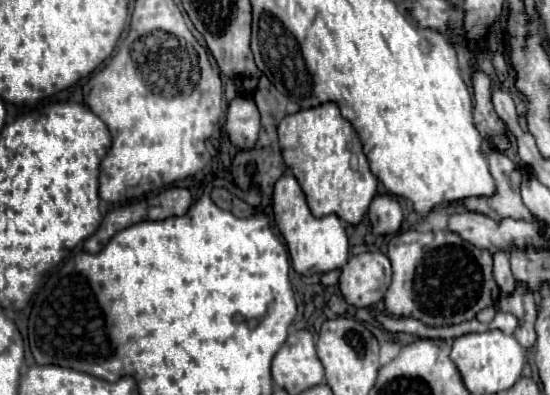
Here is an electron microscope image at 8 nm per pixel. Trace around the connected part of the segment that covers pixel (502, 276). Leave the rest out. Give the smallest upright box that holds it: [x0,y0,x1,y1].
[492,251,516,295]

